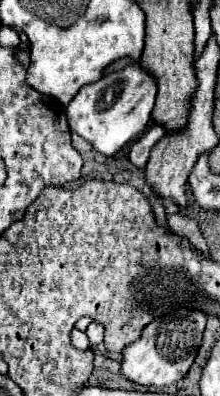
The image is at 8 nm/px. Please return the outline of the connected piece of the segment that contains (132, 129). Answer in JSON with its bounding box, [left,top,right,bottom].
[66,62,156,156]

